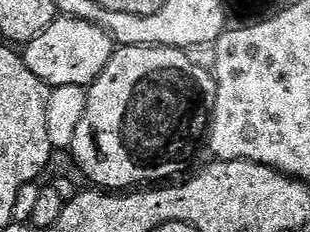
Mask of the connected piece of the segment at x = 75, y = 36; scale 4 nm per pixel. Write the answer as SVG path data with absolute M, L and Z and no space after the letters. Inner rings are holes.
M57 16L41 36L22 47L21 53L29 72L52 88L77 85L90 88L109 64L116 44L97 24L80 18Z

